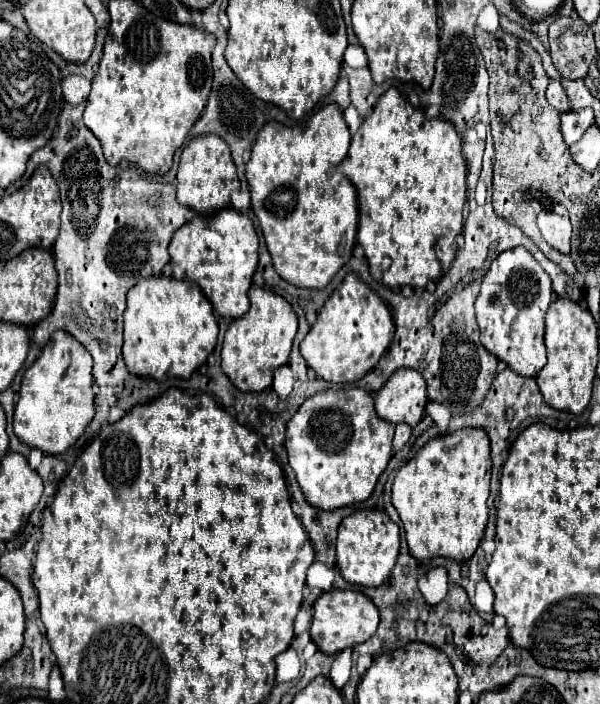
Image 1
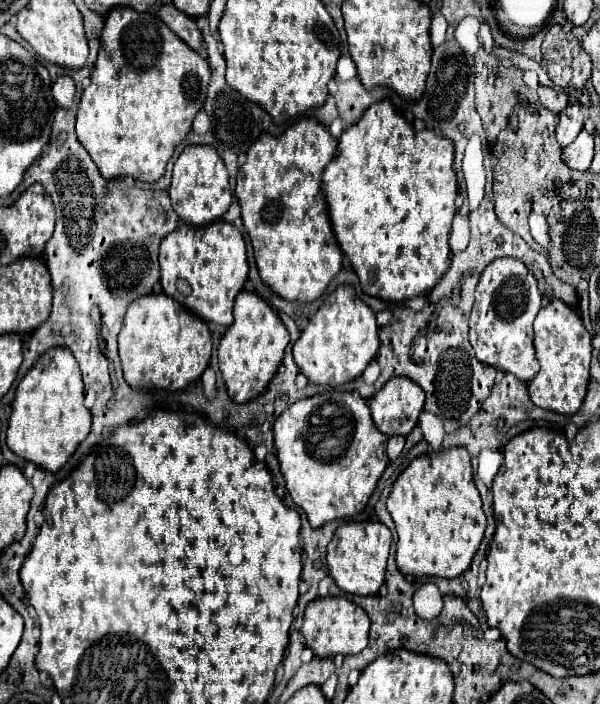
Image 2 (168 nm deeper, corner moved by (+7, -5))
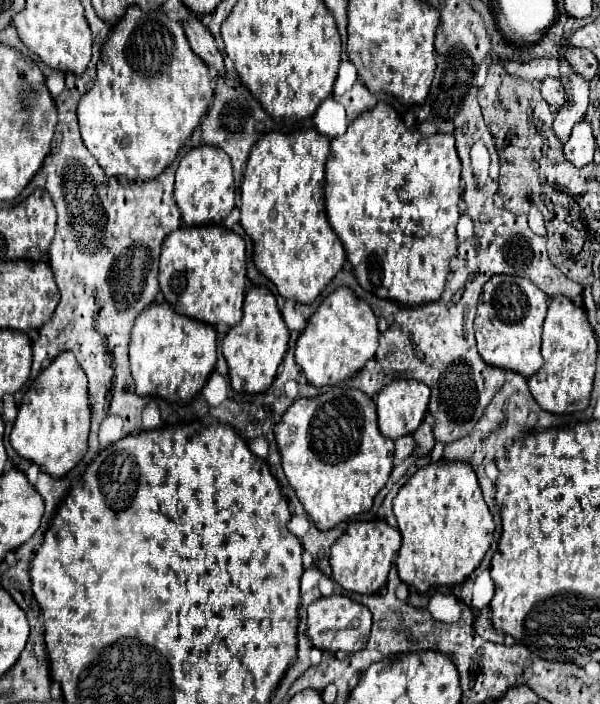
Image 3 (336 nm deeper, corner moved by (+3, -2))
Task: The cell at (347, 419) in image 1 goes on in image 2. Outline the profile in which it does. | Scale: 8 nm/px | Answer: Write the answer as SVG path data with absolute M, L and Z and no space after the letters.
M327 391L295 401L287 411L277 417L273 425L273 435L287 491L293 501L307 513L309 525L313 529L329 521L361 513L389 463L385 453L389 437L375 427L369 405L357 391Z

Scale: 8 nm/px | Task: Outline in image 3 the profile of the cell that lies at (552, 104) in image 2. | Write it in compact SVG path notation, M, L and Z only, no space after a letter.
M545 78L541 82L541 94L553 110L557 110L565 102L565 88L557 78Z

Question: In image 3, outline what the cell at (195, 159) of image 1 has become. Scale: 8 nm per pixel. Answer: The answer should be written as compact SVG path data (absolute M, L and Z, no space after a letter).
M201 146L189 150L177 168L175 178L175 200L181 210L185 224L201 226L201 224L221 224L235 206L235 188L233 188L233 172L231 160L221 148Z

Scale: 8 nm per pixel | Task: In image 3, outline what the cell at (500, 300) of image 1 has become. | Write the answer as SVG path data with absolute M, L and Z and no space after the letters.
M495 274L491 276L479 298L475 316L475 338L481 358L491 366L517 372L525 378L539 372L543 366L541 358L541 326L545 320L549 296L533 284L527 276Z

